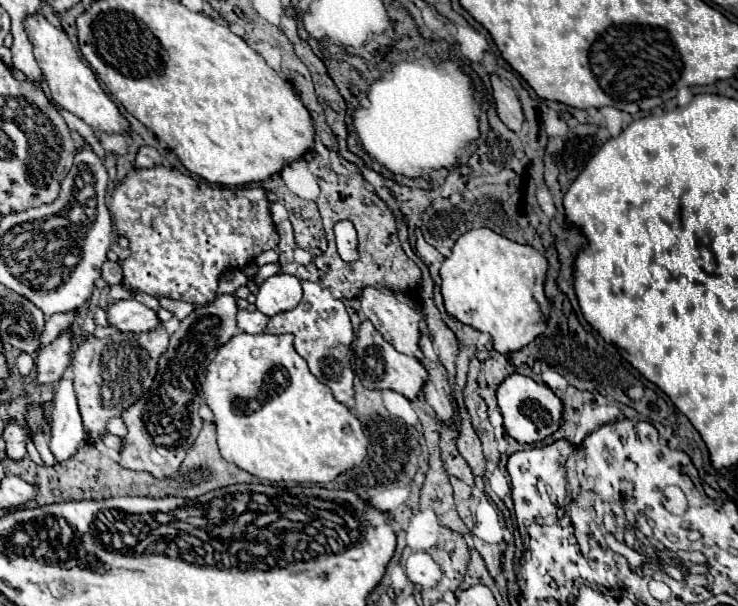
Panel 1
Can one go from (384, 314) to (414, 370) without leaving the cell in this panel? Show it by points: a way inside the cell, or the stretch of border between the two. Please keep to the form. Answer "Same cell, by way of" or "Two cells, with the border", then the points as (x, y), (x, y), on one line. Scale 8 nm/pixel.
Two cells, with the border (362, 316), (371, 320), (373, 326), (378, 331), (381, 331), (385, 340), (390, 342), (399, 352), (422, 361)

